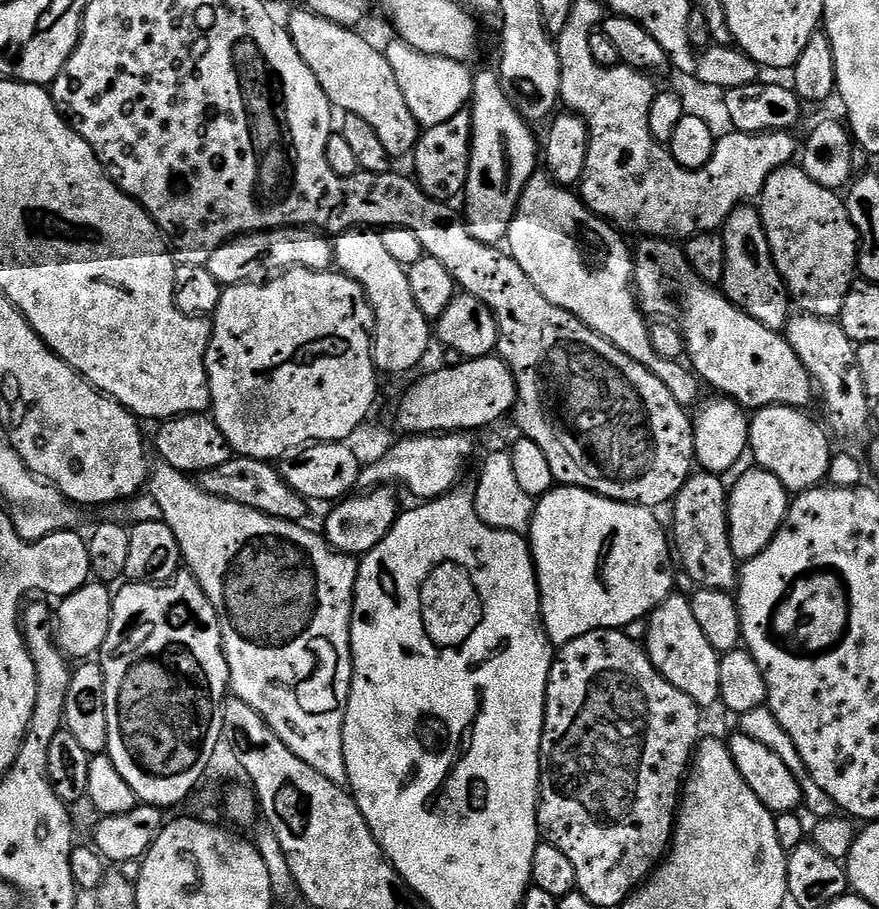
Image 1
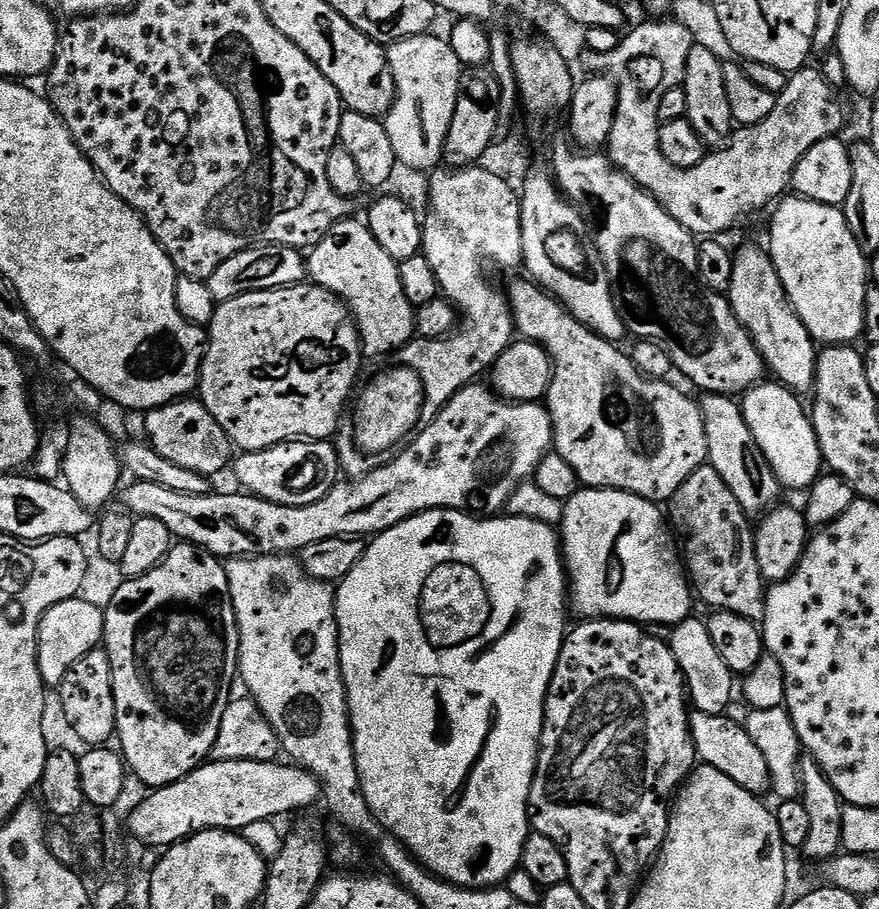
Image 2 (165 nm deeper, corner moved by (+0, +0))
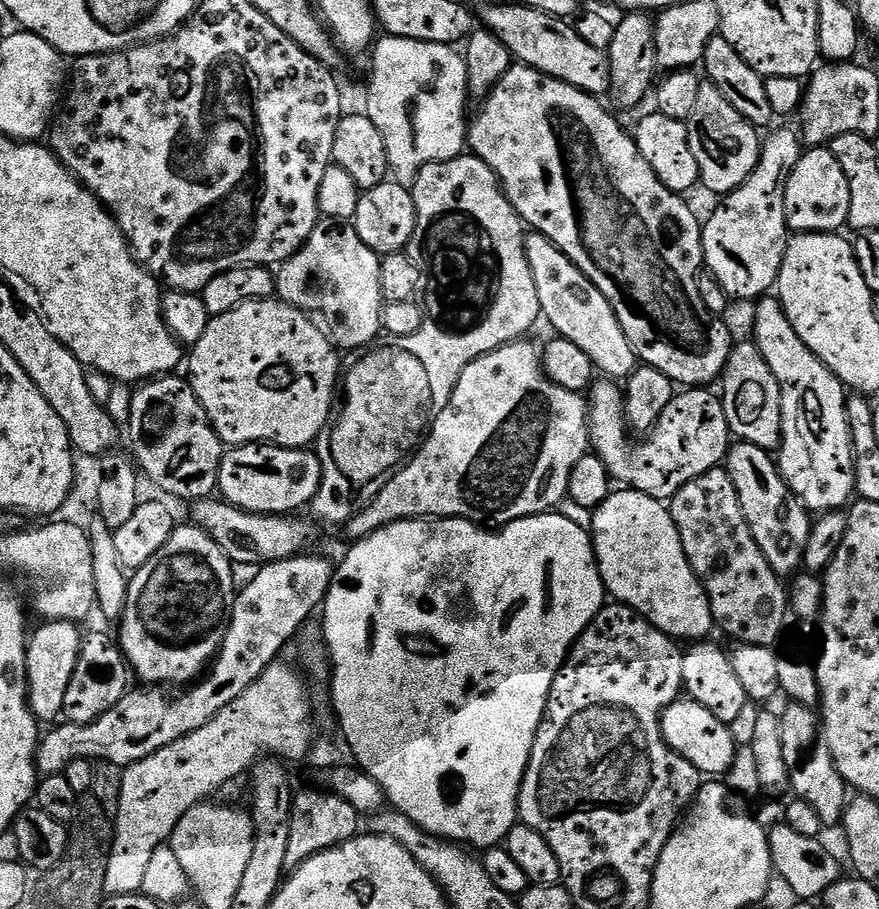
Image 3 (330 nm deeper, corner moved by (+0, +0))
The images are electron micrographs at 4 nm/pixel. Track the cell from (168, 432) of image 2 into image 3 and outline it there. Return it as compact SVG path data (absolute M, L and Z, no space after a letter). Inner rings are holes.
M169 374L141 383L132 393L130 420L126 425L128 440L132 443L130 456L145 477L149 476L158 487L180 500L195 502L217 491L220 482L220 463L226 451L226 445L220 435L212 429L212 423L200 399L194 394L191 383L179 375Z

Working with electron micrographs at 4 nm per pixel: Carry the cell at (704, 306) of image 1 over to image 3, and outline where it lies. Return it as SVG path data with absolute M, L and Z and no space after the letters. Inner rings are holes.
M513 66L493 86L492 91L483 97L481 104L484 105L481 106L480 113L473 120L471 117L470 123L467 125L466 144L471 155L486 162L486 166L490 166L490 170L496 172L500 186L504 189L504 195L508 197L525 225L529 229L540 232L546 238L550 238L550 242L554 242L558 246L558 250L562 254L566 254L566 258L570 258L570 262L574 262L574 266L578 266L578 270L582 270L582 274L586 274L586 278L590 278L590 282L594 282L594 286L598 286L598 290L602 290L602 294L606 298L606 302L610 302L630 346L643 363L662 370L662 374L666 374L680 386L711 385L708 383L715 376L717 379L723 373L734 347L734 339L732 340L731 334L728 333L727 326L720 321L723 319L717 313L709 310L702 302L702 294L698 294L696 277L704 264L701 217L698 218L692 213L692 208L684 201L687 199L683 195L662 186L658 174L654 174L654 170L650 170L650 162L646 162L646 158L642 158L633 133L631 131L624 132L623 126L600 103L601 101L597 97L589 96L588 93L561 80L555 80L552 76L542 74L538 70L527 66Z

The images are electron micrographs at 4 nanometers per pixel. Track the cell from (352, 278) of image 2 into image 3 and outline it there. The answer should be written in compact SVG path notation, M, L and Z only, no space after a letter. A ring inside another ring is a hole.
M321 218L316 221L308 241L291 258L279 265L278 271L275 273L276 296L284 303L299 308L302 312L315 313L326 325L327 335L337 349L367 348L382 332L380 315L386 301L382 294L380 262L381 257L377 256L374 250L370 250L370 246L366 246L366 242L362 242L362 238L358 238L355 223L347 220Z

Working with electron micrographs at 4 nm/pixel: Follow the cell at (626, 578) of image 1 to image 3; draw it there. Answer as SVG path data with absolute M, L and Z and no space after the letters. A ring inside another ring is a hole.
M631 490L613 491L612 495L606 497L606 499L594 509L592 513L592 528L590 535L592 537L592 549L596 552L596 565L600 567L600 577L604 580L605 589L607 589L611 595L613 592L613 594L616 595L613 597L615 597L619 603L627 604L628 607L635 610L635 612L646 617L646 619L658 630L662 630L666 635L673 637L680 642L685 642L684 640L688 640L687 642L700 642L707 637L704 635L706 635L708 631L713 631L714 621L708 596L704 593L704 587L700 585L700 579L696 577L694 570L690 566L690 562L686 558L686 550L680 541L678 526L674 526L672 513L663 503L661 503L661 501L650 498L641 492L634 492Z

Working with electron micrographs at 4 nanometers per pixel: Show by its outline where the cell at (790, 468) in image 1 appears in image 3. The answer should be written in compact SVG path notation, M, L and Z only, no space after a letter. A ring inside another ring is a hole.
M754 342L737 343L732 349L722 373L724 392L722 399L726 410L729 433L737 441L759 448L776 450L780 447L780 391L778 378L766 366Z

